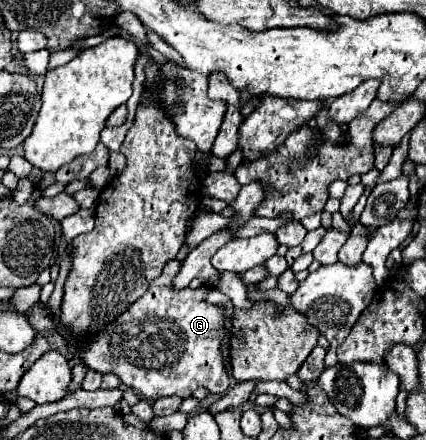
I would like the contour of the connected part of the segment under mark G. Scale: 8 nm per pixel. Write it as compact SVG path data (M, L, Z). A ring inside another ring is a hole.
M171 260L165 264L159 278L149 284L149 292L141 296L141 300L133 302L129 310L125 310L111 326L107 326L101 332L95 332L89 336L85 344L81 344L81 360L101 374L113 372L121 378L123 384L133 388L137 394L143 394L151 400L157 400L161 396L179 396L187 398L197 388L207 388L211 394L223 394L229 388L229 376L223 366L221 358L221 340L223 340L223 310L219 306L207 304L205 296L209 292L207 286L201 286L197 290L185 288L185 290L173 290L169 284L173 282L179 262Z

